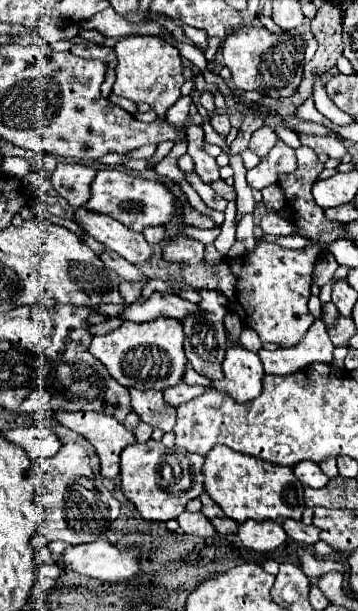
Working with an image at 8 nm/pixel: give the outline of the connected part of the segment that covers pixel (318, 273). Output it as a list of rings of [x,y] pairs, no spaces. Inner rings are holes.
[[[326,252],[322,254],[315,265],[313,272],[313,283],[322,287],[332,279],[335,270],[339,267],[334,256]]]

